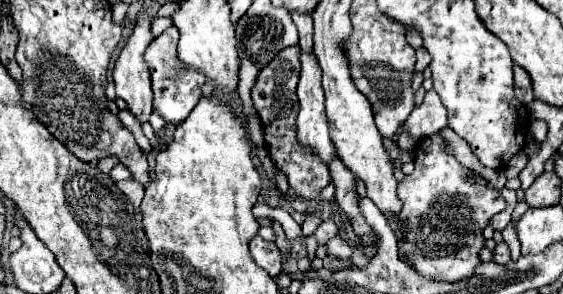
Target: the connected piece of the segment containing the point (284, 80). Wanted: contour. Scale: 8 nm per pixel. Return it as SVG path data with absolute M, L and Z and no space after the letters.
M298 46L282 50L260 72L260 76L252 88L252 102L254 102L254 108L258 110L260 120L262 120L264 140L268 144L272 162L286 174L288 184L296 196L314 200L330 184L330 174L328 174L328 166L314 154L314 150L310 146L302 146L296 138L296 114L300 108L298 98L296 98L296 82L300 76L298 52L300 52Z

